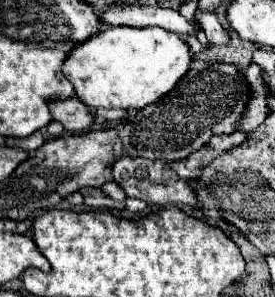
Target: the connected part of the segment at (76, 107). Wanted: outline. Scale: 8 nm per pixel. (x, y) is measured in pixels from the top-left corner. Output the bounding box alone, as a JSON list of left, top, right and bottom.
[48,98,94,132]

